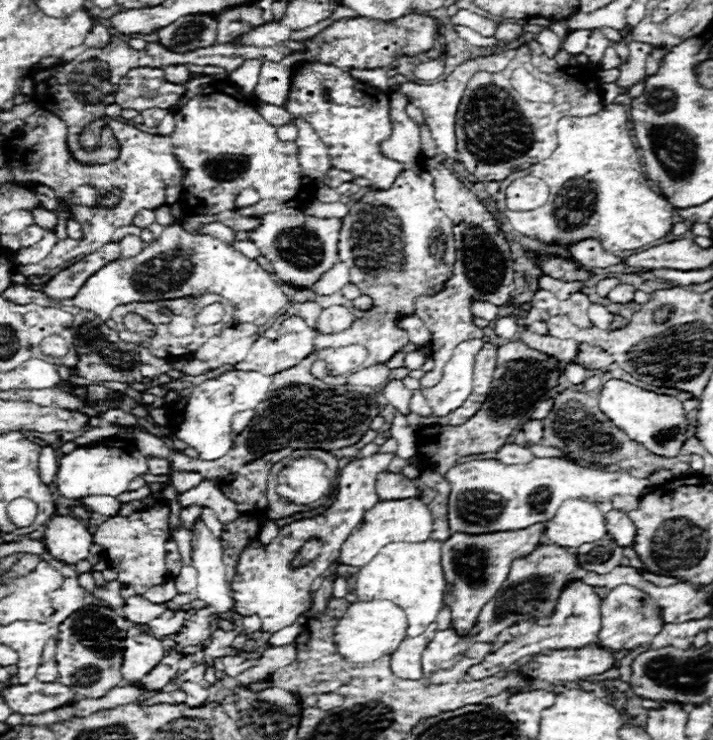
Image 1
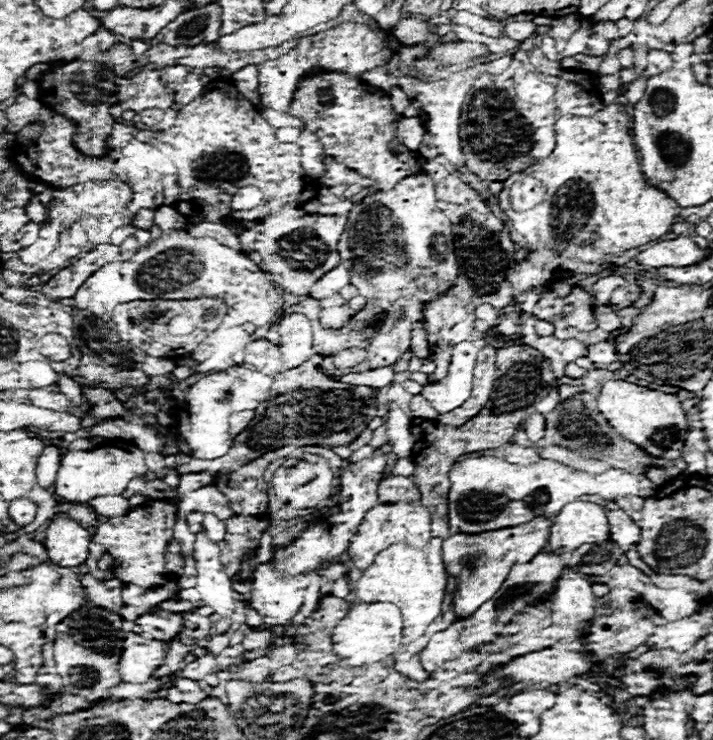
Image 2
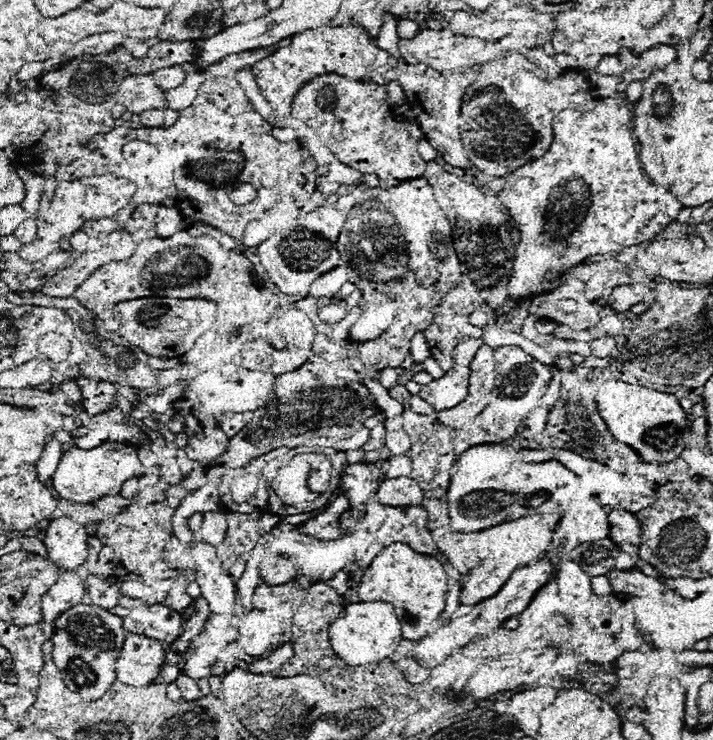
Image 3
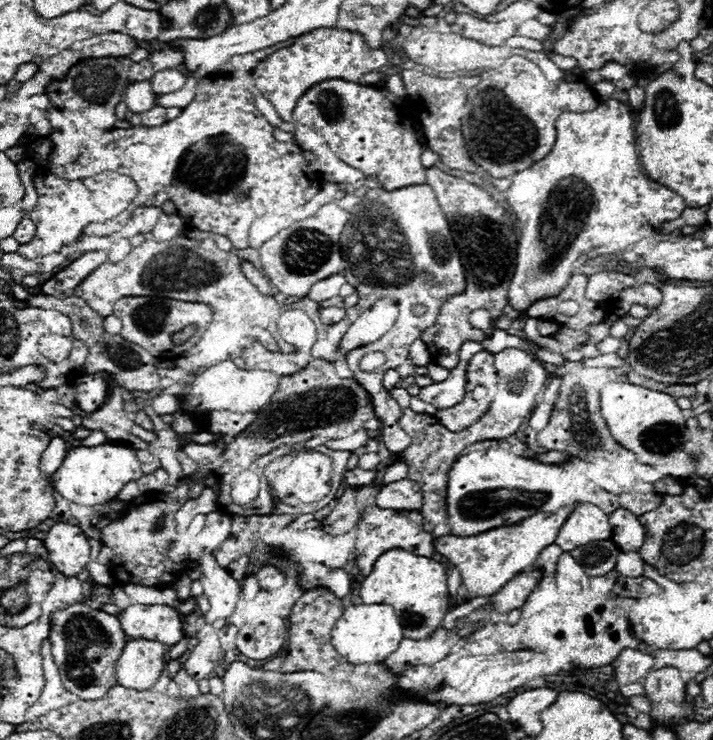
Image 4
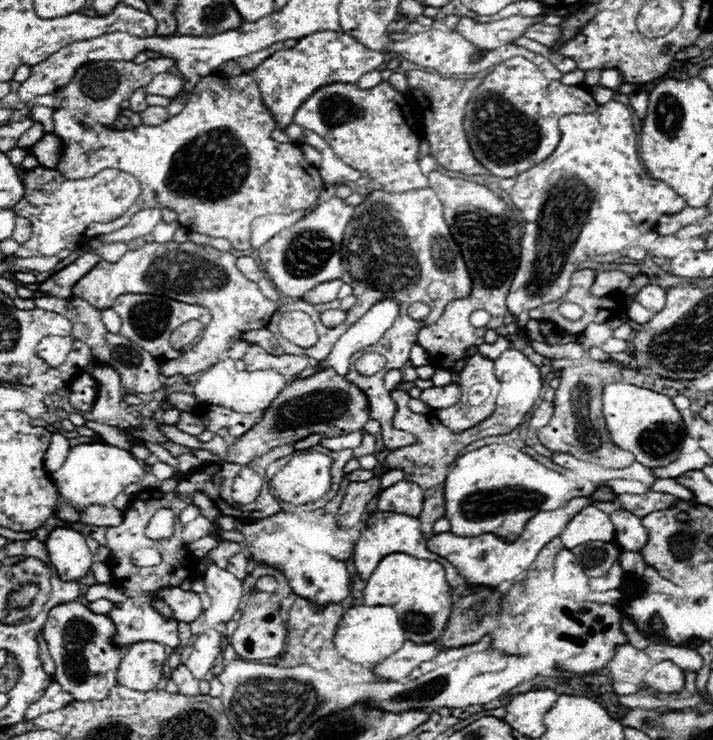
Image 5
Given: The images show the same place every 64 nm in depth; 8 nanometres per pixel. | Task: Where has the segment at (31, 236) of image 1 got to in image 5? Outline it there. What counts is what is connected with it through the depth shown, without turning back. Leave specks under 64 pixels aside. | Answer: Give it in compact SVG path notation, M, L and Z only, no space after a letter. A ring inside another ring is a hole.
M16 216L16 230L12 234L12 240L16 240L18 244L24 244L24 242L30 240L30 236L32 236L32 224L30 224L30 220L26 220L22 216Z

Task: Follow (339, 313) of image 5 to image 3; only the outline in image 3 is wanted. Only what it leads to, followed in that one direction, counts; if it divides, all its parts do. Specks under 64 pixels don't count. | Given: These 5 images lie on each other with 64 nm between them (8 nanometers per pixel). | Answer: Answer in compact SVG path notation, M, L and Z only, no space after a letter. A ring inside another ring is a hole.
M330 304L330 306L322 306L320 308L320 320L324 324L330 324L332 326L332 324L340 322L344 316L346 316L344 304Z

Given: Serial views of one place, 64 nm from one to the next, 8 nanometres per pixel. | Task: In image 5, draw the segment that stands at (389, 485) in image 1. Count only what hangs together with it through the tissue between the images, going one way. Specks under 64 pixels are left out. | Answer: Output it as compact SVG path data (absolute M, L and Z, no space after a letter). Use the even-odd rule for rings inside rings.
M396 482L378 494L378 510L390 510L396 514L420 516L422 512L422 488L414 482Z

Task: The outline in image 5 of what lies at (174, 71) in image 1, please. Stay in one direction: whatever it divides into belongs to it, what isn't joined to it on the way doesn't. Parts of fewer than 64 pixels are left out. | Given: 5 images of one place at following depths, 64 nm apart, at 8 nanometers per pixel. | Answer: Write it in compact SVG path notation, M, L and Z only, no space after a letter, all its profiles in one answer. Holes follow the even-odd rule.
M164 72L164 74L156 74L152 78L152 82L146 86L148 94L156 94L156 96L176 96L184 86L184 80L176 74Z

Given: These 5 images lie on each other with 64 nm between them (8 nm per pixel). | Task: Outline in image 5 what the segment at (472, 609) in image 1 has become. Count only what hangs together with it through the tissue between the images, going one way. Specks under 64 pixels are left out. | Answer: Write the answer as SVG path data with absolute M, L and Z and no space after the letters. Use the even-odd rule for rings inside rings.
M574 498L568 504L564 504L558 510L552 512L540 512L536 516L532 516L522 534L514 540L514 542L506 542L496 534L482 534L482 536L472 536L472 538L464 538L464 536L454 536L452 532L444 532L438 536L430 536L428 548L446 558L450 564L454 564L460 572L460 576L464 578L464 582L468 586L490 586L496 588L502 582L514 582L520 580L526 570L530 568L530 564L536 560L538 552L560 534L560 530L564 530L564 526L572 520L572 514L578 514L580 508L588 506L590 500L588 498Z

